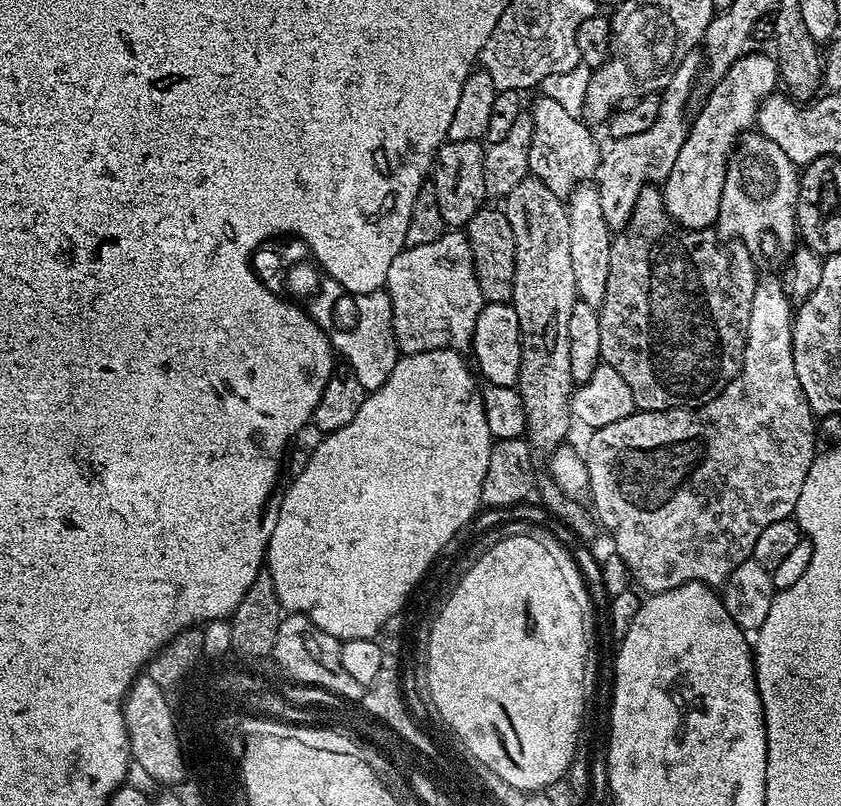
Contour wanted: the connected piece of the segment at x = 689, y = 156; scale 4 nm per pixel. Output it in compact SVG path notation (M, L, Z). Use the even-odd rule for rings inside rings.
M689 135L678 154L675 169L669 171L663 181L664 208L673 221L679 222L685 228L704 230L712 226L715 220L721 219L720 199L724 193L726 167L724 168L724 156L718 149L712 148L708 152L711 144L712 140L708 136ZM688 164L704 164L704 172L692 172Z

